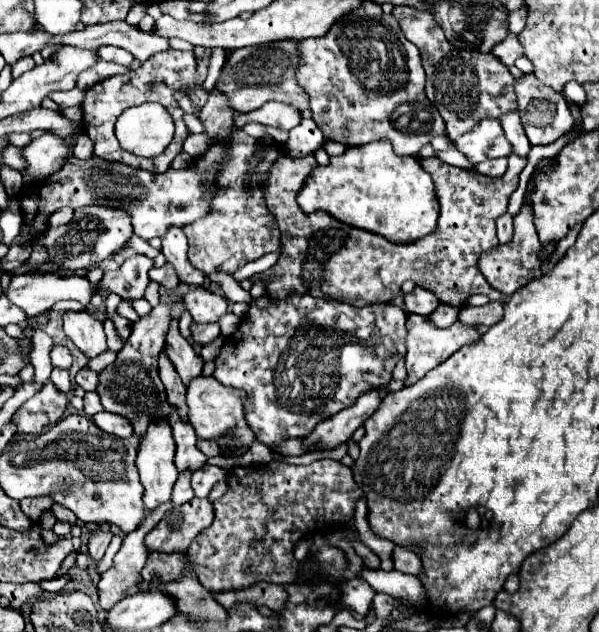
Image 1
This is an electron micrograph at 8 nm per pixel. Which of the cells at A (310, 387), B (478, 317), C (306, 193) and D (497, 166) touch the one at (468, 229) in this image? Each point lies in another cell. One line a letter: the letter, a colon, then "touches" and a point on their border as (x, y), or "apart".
A: touches (329, 298)
B: touches (496, 302)
C: touches (365, 229)
D: touches (492, 177)

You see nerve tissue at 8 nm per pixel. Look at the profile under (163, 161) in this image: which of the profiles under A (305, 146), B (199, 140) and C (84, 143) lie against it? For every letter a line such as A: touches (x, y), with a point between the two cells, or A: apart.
A: apart
B: touches (184, 140)
C: touches (90, 138)

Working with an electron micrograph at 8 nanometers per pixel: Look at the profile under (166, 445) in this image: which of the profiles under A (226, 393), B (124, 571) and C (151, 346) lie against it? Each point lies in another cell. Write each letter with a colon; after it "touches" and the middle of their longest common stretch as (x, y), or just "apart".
A: apart
B: touches (158, 505)
C: touches (147, 426)

